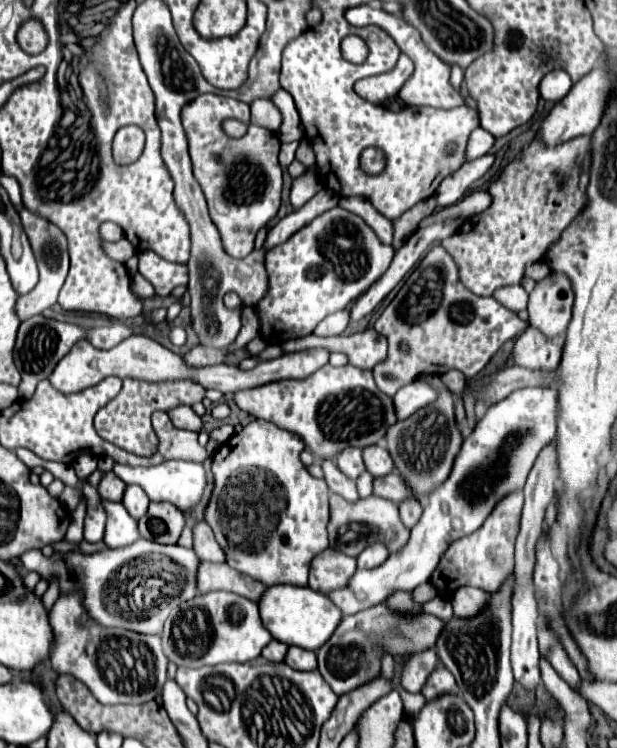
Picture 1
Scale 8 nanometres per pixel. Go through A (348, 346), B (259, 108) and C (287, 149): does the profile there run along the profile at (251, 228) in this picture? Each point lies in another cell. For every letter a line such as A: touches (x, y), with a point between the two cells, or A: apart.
A: apart
B: touches (258, 124)
C: touches (278, 158)

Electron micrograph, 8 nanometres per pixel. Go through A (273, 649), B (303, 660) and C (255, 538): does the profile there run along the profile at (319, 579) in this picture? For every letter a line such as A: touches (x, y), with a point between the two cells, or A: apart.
A: apart
B: apart
C: touches (311, 561)

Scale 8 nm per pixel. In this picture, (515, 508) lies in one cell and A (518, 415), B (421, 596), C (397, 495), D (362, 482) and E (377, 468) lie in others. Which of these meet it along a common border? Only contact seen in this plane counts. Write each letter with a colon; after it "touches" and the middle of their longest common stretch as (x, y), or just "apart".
A: touches (472, 532)
B: touches (433, 586)
C: apart
D: apart
E: apart

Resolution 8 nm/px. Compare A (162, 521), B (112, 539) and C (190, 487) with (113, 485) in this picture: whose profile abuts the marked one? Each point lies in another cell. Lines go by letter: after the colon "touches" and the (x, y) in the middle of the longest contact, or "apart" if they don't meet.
A: apart
B: touches (111, 500)
C: touches (119, 477)

